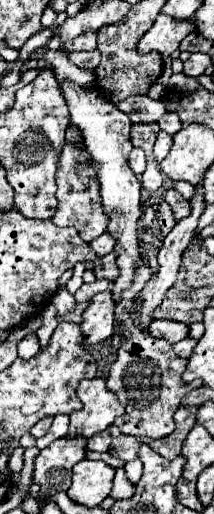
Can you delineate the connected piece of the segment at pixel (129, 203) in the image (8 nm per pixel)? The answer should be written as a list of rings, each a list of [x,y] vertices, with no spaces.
[[[63,83],[63,95],[69,105],[71,123],[75,127],[79,127],[79,131],[83,133],[87,151],[93,159],[93,167],[99,175],[101,201],[103,201],[105,215],[109,217],[107,233],[117,241],[115,255],[117,255],[119,277],[115,279],[111,293],[113,293],[113,299],[119,301],[123,291],[127,287],[131,287],[131,283],[135,279],[135,269],[143,263],[141,251],[139,251],[139,227],[137,227],[137,221],[141,217],[141,207],[139,207],[141,183],[135,177],[135,173],[129,169],[129,163],[127,163],[129,151],[133,149],[133,145],[129,141],[131,121],[123,111],[119,111],[111,101],[107,101],[97,89],[85,93],[83,87],[77,87],[73,83]]]

